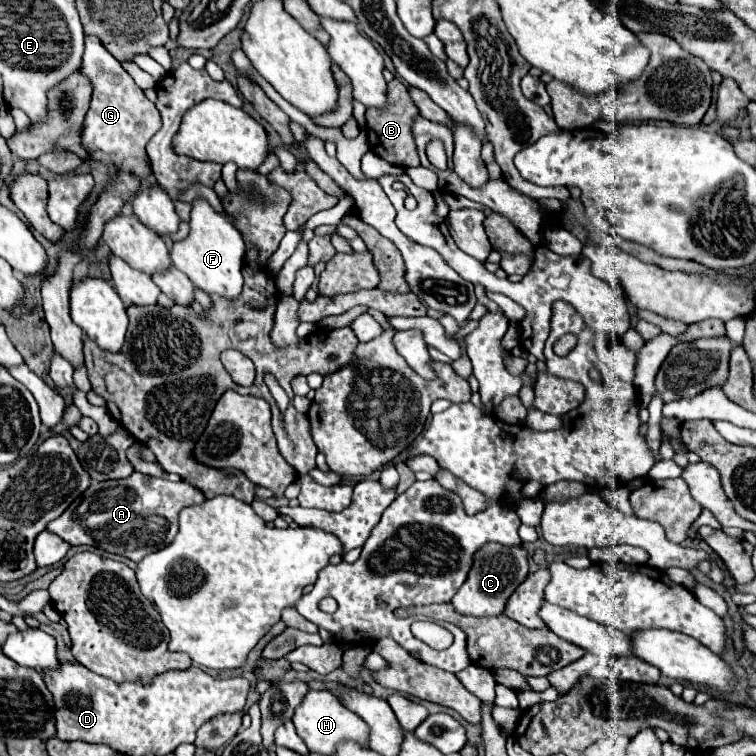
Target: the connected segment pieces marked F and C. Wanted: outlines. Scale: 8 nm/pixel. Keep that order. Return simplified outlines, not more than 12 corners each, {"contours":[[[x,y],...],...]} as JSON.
{"contours":[[[206,200],[170,256],[196,288],[240,296],[246,244]],[[486,544],[452,598],[464,616],[500,616],[526,580],[522,546]]]}

